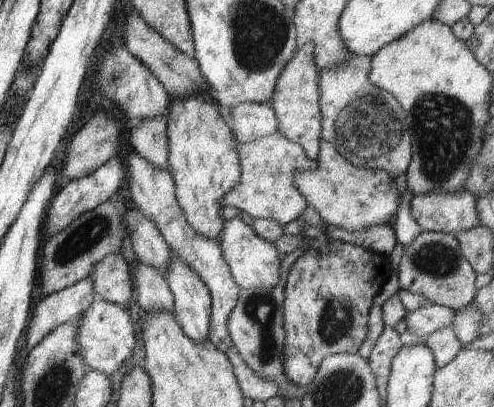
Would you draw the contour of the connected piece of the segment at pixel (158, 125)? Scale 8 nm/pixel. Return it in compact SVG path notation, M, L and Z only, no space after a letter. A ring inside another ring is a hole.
M166 115L142 118L129 130L127 142L154 167L169 169Z

